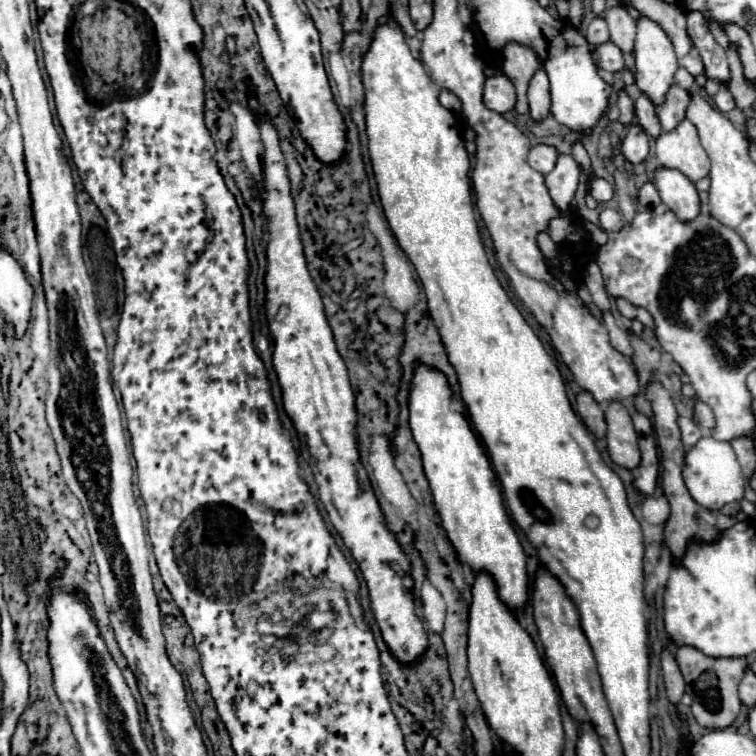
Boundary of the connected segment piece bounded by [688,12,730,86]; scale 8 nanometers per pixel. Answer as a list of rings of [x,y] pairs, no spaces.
[[[688,12],[688,36],[704,62],[706,78],[726,86],[730,80],[726,50],[714,40],[714,36],[708,30],[708,24],[700,12]]]

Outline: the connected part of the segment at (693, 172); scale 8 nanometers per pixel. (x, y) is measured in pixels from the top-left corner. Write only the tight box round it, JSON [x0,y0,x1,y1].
[656,118,710,182]

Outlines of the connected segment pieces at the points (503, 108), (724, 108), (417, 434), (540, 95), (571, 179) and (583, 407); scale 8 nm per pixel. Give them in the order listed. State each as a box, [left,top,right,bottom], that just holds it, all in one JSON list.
[[484,74,516,112],[714,88,736,112],[410,364,528,614],[528,68,550,120],[544,154,580,212],[576,392,606,438]]

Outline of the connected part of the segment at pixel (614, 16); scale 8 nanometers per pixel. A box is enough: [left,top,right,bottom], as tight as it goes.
[602,8,636,54]

